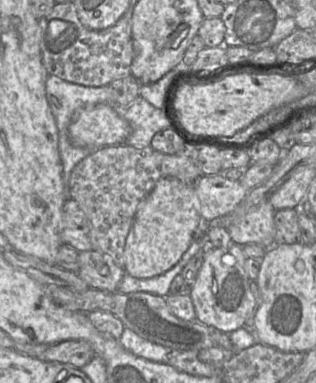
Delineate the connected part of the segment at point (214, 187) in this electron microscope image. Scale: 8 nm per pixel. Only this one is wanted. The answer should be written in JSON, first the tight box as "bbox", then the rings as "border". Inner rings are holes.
{"bbox":[195,175,248,222],"border":[[[202,175],[195,183],[198,211],[203,221],[209,222],[229,214],[244,199],[248,191],[239,181],[223,176]]]}

